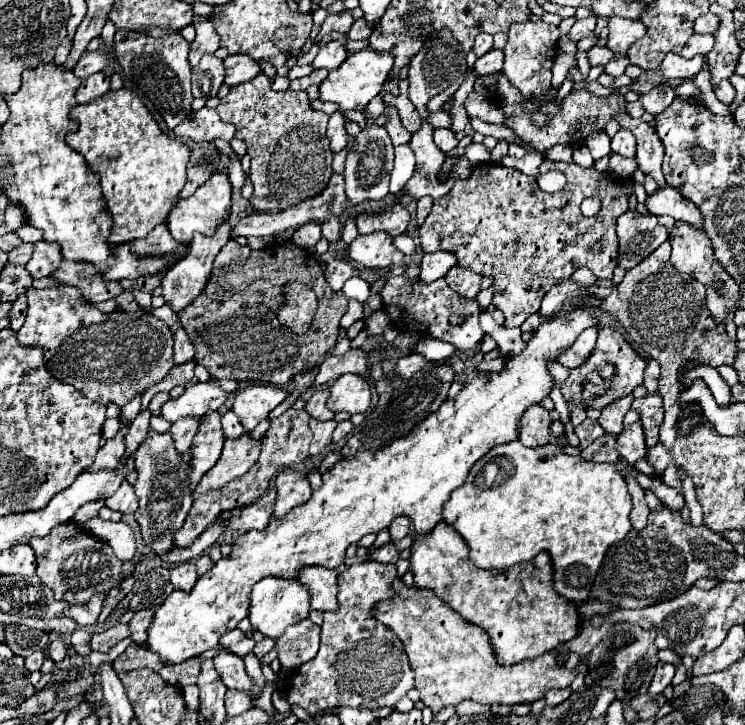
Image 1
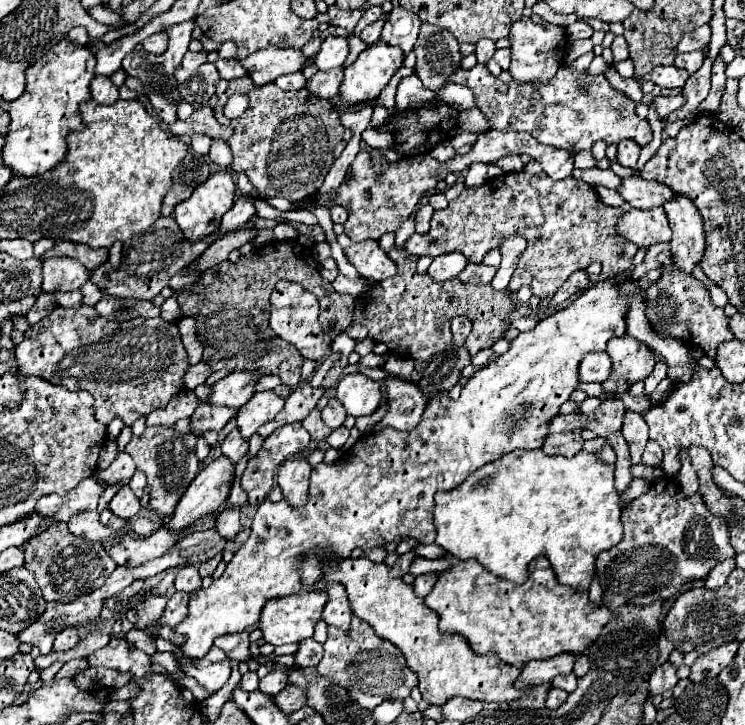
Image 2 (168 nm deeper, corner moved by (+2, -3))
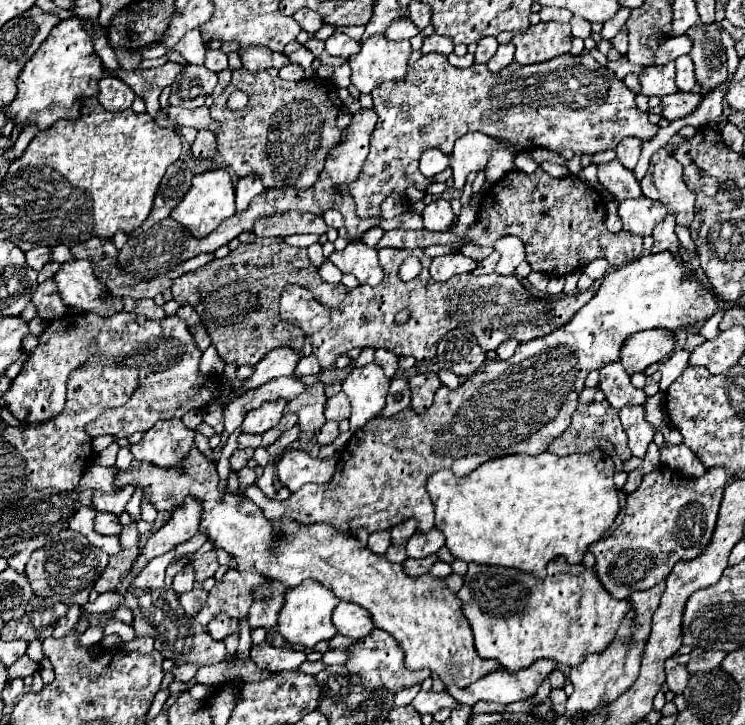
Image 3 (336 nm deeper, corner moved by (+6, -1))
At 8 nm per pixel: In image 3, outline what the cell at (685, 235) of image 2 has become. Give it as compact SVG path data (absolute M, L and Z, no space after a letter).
M669 145L661 147L653 157L647 175L641 181L645 197L663 203L677 215L677 225L691 225L695 213L695 195L683 181L683 167L673 157Z

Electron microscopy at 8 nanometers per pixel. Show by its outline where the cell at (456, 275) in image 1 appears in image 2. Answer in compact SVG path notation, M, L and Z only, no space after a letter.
M467 263L467 267L461 271L459 281L469 283L469 285L489 285L493 275L497 273L495 267L489 265L477 265L477 263Z

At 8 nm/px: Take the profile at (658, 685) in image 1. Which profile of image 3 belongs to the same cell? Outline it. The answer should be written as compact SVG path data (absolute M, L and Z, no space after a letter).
M673 657L665 661L665 673L667 673L667 685L673 693L683 693L689 683L689 671L685 665L677 663Z

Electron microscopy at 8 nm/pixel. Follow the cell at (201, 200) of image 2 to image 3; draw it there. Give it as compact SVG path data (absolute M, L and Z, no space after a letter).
M213 169L213 171L205 171L193 177L191 189L181 199L181 203L173 209L171 217L179 221L181 225L185 225L193 233L193 237L201 239L209 235L211 231L215 231L233 213L235 213L235 187L233 187L231 175L225 169Z

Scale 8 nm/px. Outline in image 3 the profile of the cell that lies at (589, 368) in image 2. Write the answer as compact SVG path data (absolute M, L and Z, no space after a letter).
M611 363L599 369L601 371L601 391L605 393L605 399L615 407L621 409L625 405L643 405L647 401L647 395L643 395L643 389L635 389L631 385L631 379L621 363Z

